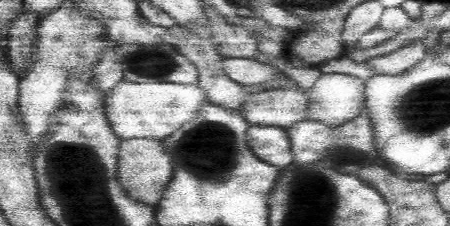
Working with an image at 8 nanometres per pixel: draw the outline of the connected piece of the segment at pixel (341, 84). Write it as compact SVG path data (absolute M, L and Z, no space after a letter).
M326 73L306 91L308 118L328 127L366 115L365 80L344 73Z

